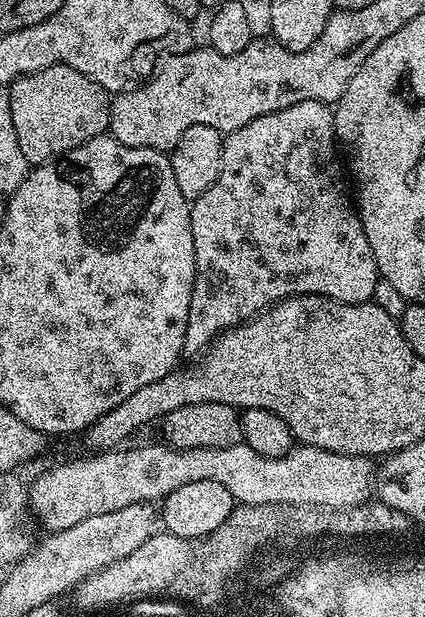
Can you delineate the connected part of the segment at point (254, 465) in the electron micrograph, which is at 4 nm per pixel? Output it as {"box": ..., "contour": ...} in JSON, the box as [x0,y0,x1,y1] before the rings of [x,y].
{"box":[32,444,376,532],"contour":[[[245,444],[187,450],[161,445],[94,452],[89,455],[91,458],[62,462],[44,471],[34,486],[32,482],[33,517],[39,523],[42,521],[50,532],[72,528],[72,524],[80,524],[88,516],[104,516],[104,512],[116,512],[116,508],[128,508],[132,504],[157,503],[176,492],[176,488],[195,480],[216,480],[216,484],[224,484],[235,503],[244,505],[327,502],[360,505],[371,497],[376,482],[376,466],[370,458],[353,458],[315,446],[298,444],[284,456],[269,458]]]}

